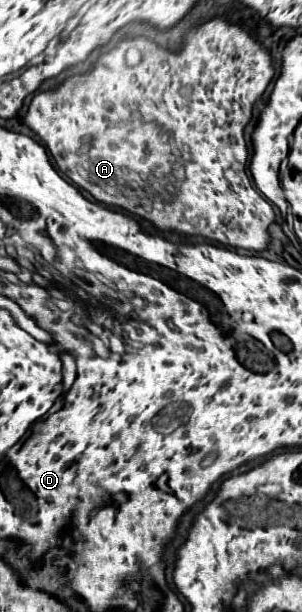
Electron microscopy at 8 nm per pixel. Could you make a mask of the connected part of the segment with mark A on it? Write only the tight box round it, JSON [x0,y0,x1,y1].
[24,17,276,251]

